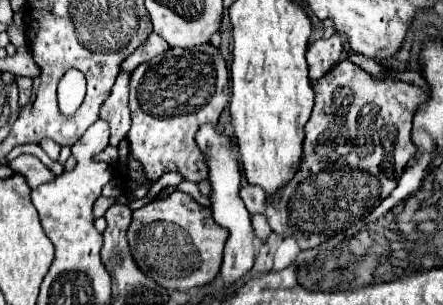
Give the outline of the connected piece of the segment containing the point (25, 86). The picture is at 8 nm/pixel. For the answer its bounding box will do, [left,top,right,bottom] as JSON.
[17,77,33,107]

